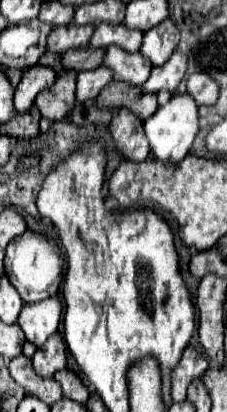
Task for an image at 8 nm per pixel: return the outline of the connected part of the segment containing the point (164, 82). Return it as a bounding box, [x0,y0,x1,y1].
[142,51,188,93]

